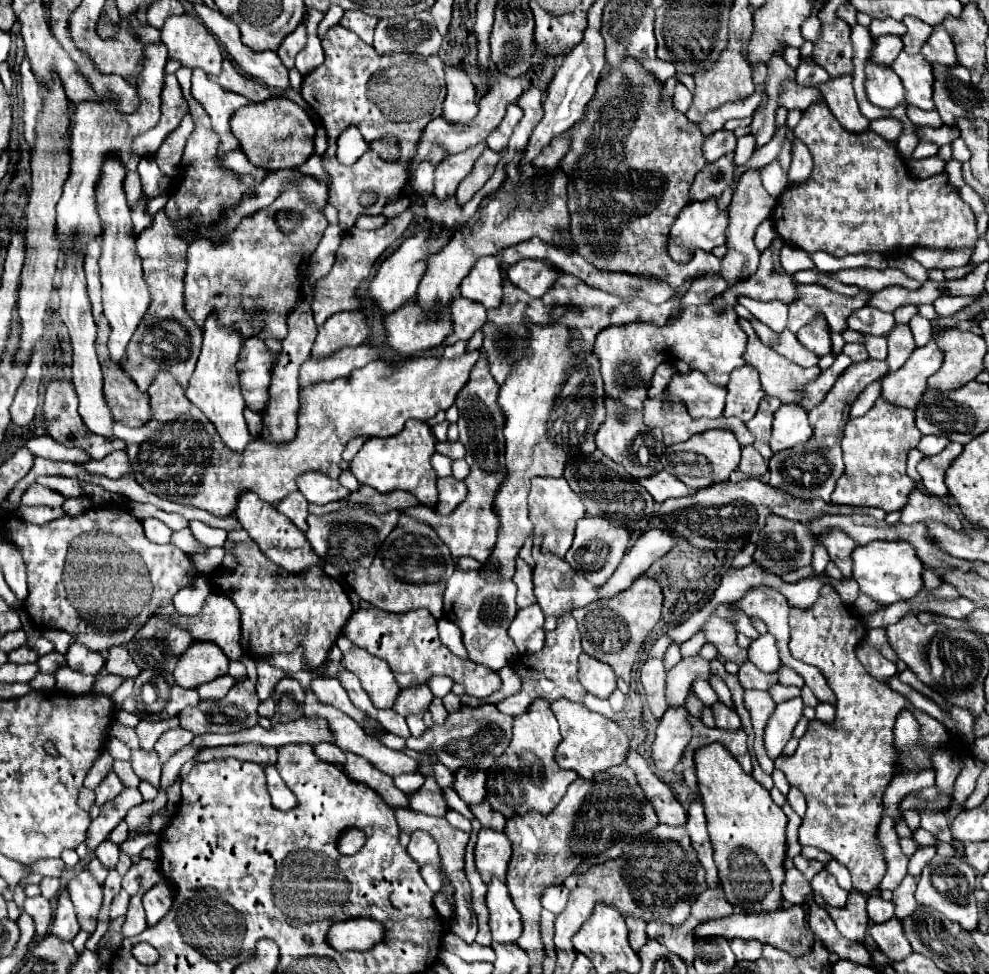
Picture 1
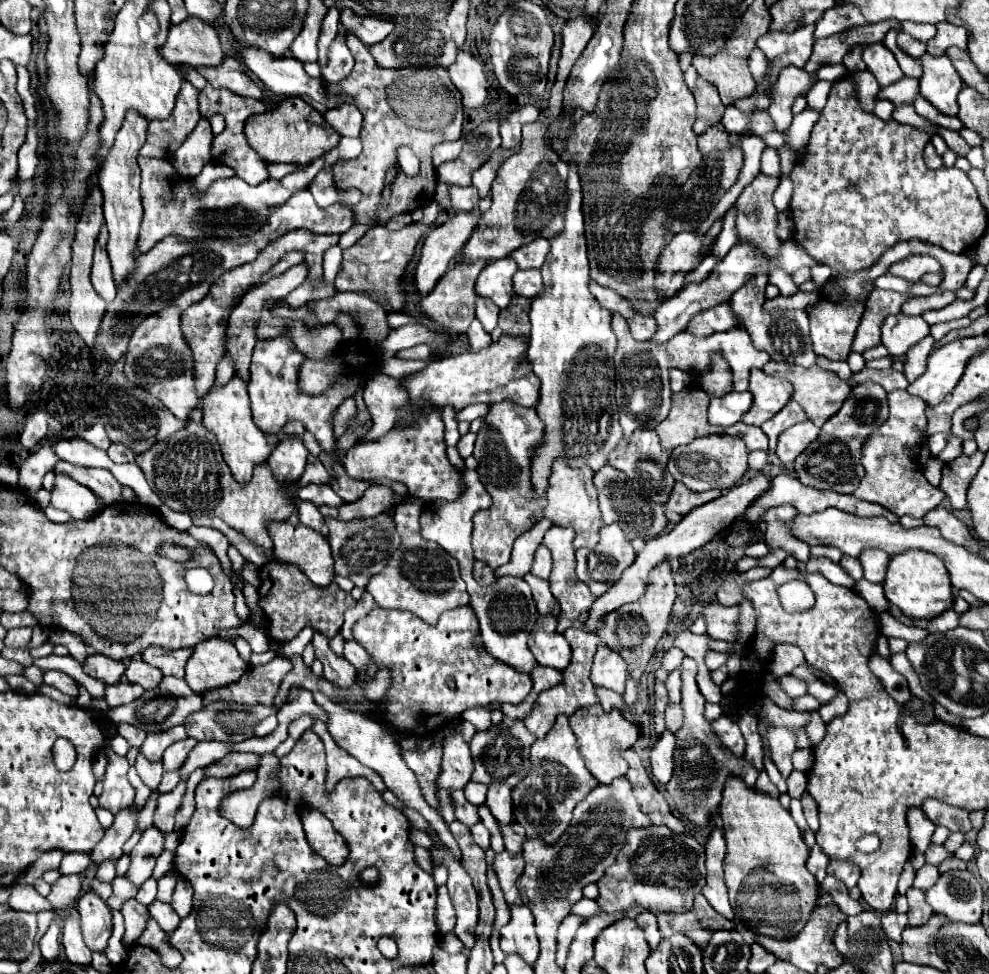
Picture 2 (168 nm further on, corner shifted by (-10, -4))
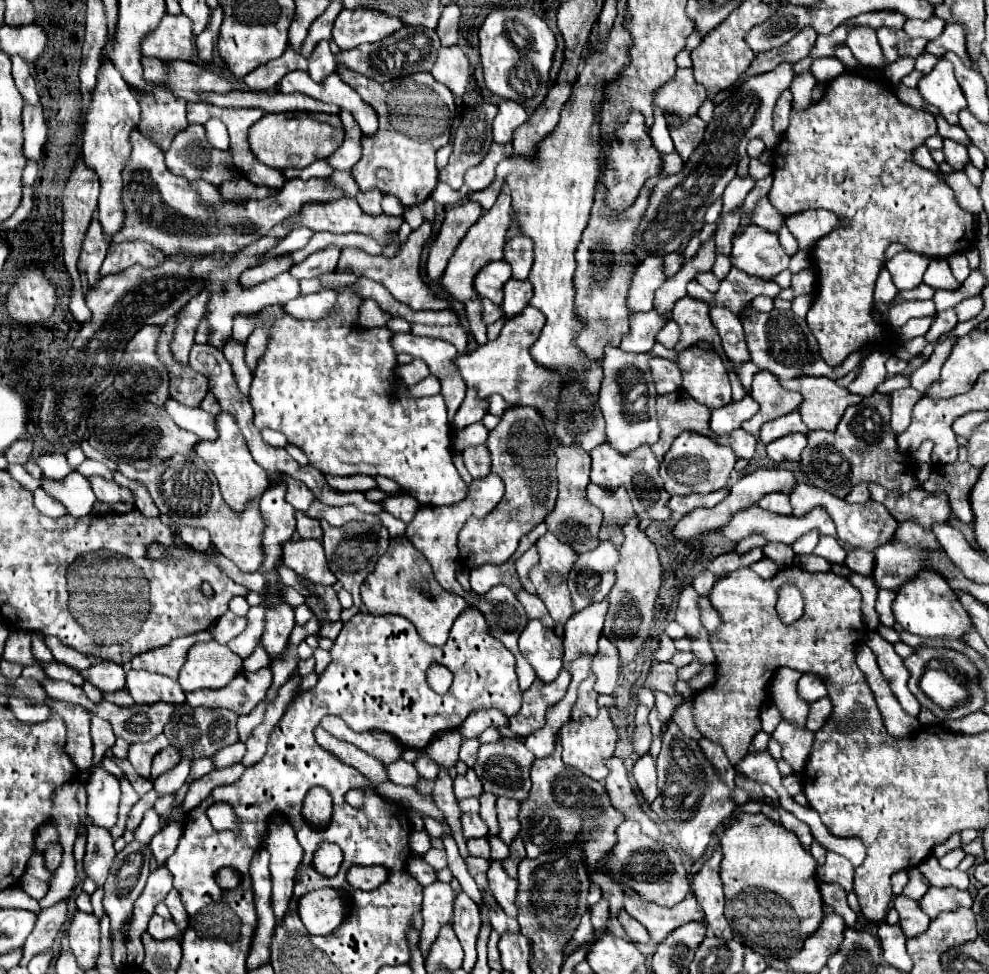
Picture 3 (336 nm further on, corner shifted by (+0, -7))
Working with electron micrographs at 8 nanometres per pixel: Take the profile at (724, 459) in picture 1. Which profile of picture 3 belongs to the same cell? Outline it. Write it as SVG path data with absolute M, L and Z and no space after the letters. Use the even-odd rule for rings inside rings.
M682 433L674 439L674 445L664 455L660 463L660 477L664 479L664 487L670 495L690 495L690 493L712 493L726 487L728 477L734 469L736 455L730 447L722 447L710 437L702 437L698 433Z

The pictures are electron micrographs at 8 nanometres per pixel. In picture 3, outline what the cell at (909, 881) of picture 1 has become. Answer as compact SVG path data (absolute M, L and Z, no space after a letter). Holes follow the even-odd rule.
M898 895L894 901L894 907L900 913L900 927L906 933L906 937L916 937L928 929L932 919L920 909L918 901Z

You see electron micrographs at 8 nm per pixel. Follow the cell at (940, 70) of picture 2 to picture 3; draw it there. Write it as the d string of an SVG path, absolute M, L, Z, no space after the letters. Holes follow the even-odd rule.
M942 59L932 73L924 75L918 83L918 91L926 103L942 111L942 117L950 125L958 125L958 113L966 109L968 103L954 77L954 67L950 61Z

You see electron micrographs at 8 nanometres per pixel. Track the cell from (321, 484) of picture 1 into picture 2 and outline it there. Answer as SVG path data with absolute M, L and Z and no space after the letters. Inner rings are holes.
M308 484L304 488L298 490L302 500L312 500L316 506L332 506L332 508L340 508L344 504L344 500L330 488L330 484Z

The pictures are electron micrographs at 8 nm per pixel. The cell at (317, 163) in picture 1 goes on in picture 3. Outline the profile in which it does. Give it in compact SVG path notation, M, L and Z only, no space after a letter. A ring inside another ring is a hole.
M134 131L130 135L130 159L122 171L122 205L124 205L124 223L120 231L112 235L112 243L142 239L162 249L166 255L178 251L194 255L210 255L216 249L224 255L234 255L242 251L252 241L264 237L276 223L284 221L288 215L298 213L308 203L330 203L346 197L346 193L334 185L332 177L314 177L308 181L292 179L284 185L280 195L266 199L248 199L242 203L224 201L218 187L198 179L186 181L168 171L164 165L164 153L148 137ZM208 207L214 207L216 217L208 219Z

